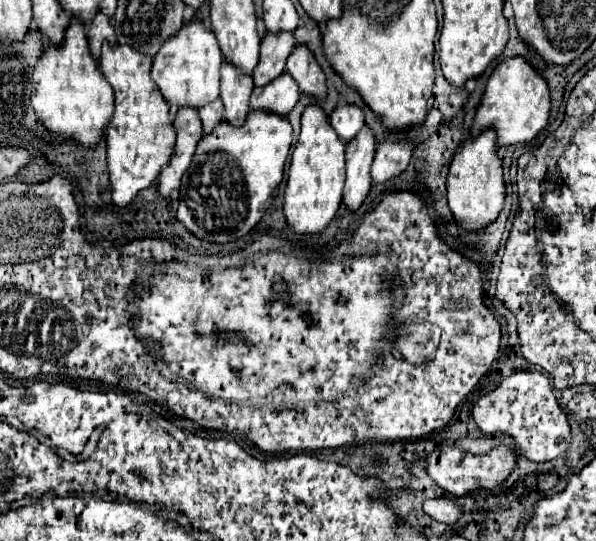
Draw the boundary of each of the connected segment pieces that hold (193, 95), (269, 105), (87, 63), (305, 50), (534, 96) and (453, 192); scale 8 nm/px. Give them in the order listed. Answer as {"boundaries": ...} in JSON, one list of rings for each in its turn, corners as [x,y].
{"boundaries":[[[[188,20],[180,28],[180,32],[174,34],[172,38],[168,38],[168,42],[164,42],[164,46],[158,50],[158,54],[152,62],[152,80],[158,84],[162,96],[168,100],[168,104],[176,106],[174,110],[178,110],[180,106],[200,108],[200,106],[216,100],[220,94],[220,66],[222,66],[222,62],[224,62],[224,56],[220,54],[220,44],[216,42],[212,28],[206,28],[206,24],[202,20]]],[[[280,74],[276,82],[268,86],[256,86],[250,98],[252,110],[268,110],[280,116],[286,116],[300,98],[300,90],[296,90],[296,82],[288,78],[288,74]]],[[[70,18],[62,46],[46,46],[42,50],[32,78],[32,106],[50,132],[72,138],[82,146],[94,146],[102,138],[114,112],[112,86],[108,86],[108,80],[92,58],[84,24],[78,18]]],[[[296,44],[286,62],[286,72],[294,76],[304,94],[312,94],[320,100],[326,98],[326,76],[316,56],[306,44]]],[[[522,56],[504,58],[488,78],[486,92],[472,124],[472,134],[478,134],[484,128],[494,128],[498,134],[498,146],[530,142],[548,124],[550,106],[552,102],[546,78]]],[[[492,130],[480,138],[468,136],[456,150],[448,170],[448,206],[456,222],[464,230],[480,230],[490,224],[502,210],[504,202],[504,174],[502,160],[496,150],[496,136]]]]}

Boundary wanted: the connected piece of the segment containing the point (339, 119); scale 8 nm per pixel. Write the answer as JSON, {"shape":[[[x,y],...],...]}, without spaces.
{"shape":[[[338,104],[334,108],[334,112],[330,114],[330,122],[336,128],[338,136],[348,142],[350,138],[354,138],[360,128],[364,126],[364,112],[360,106],[356,104]]]}

